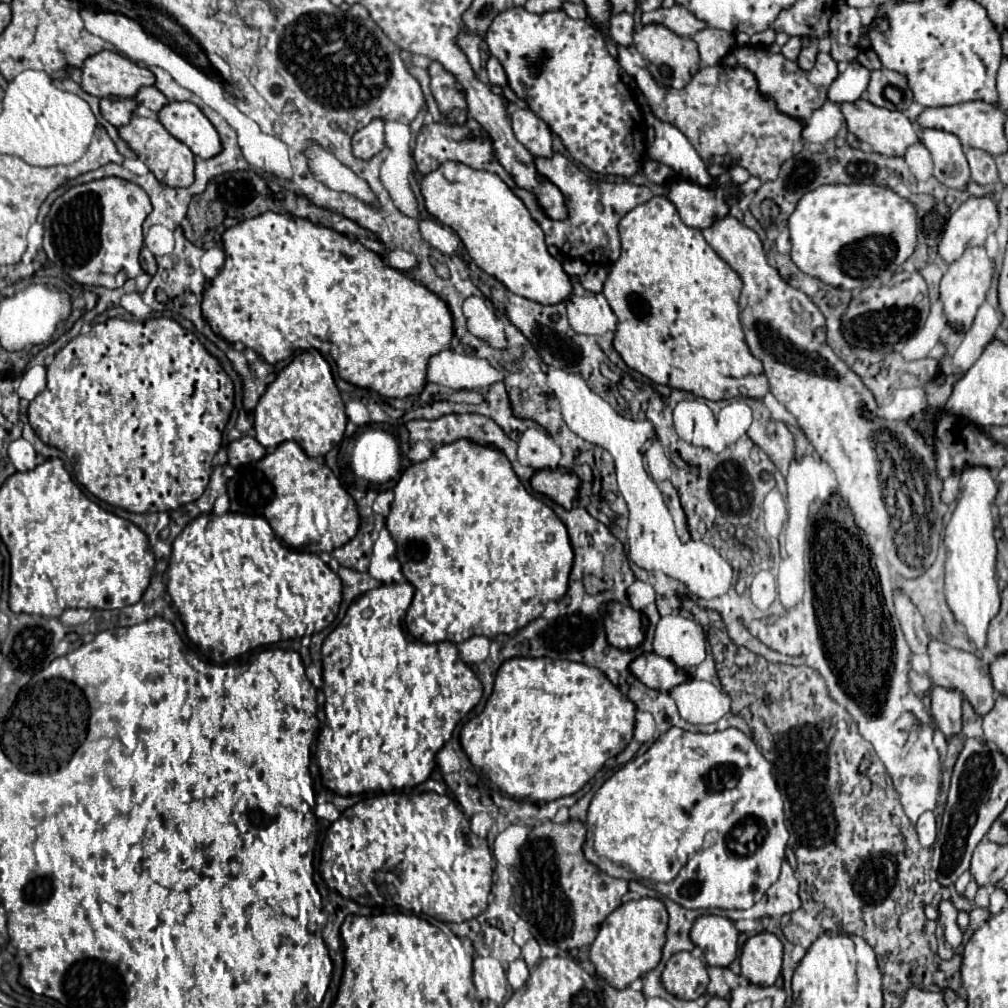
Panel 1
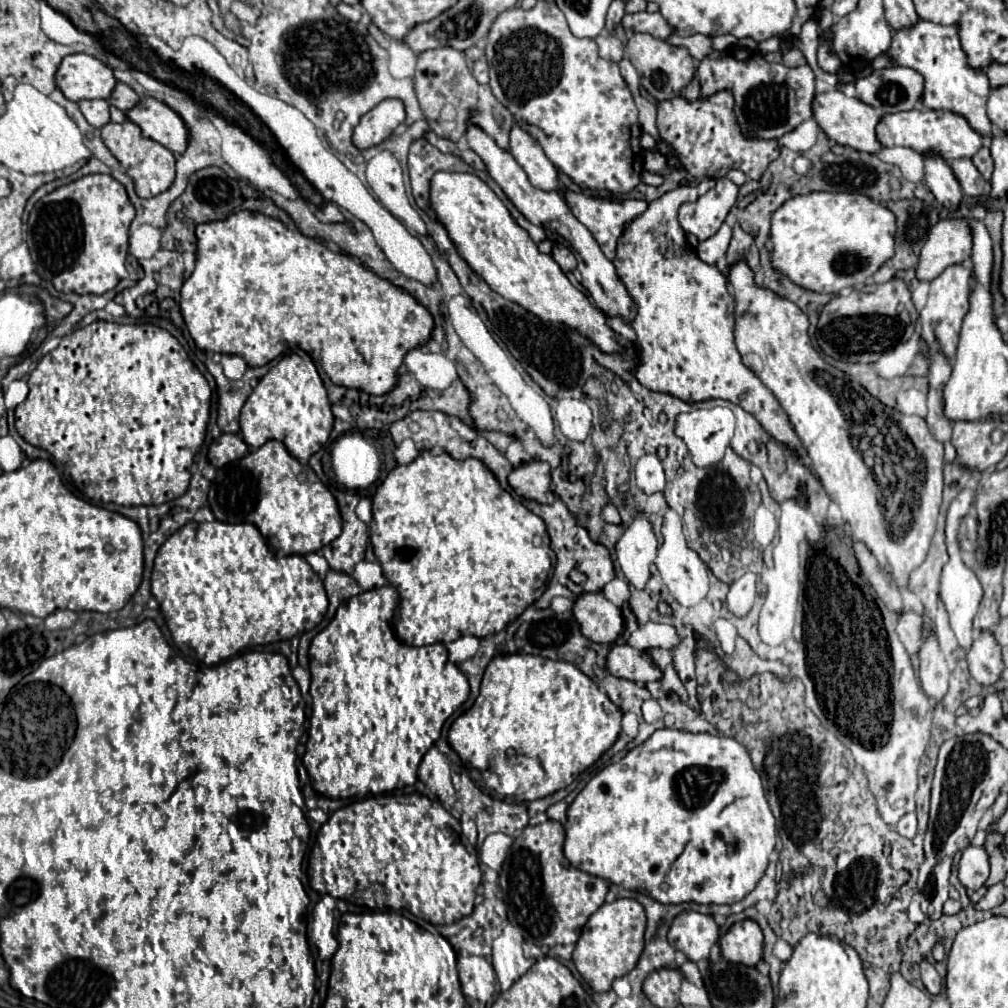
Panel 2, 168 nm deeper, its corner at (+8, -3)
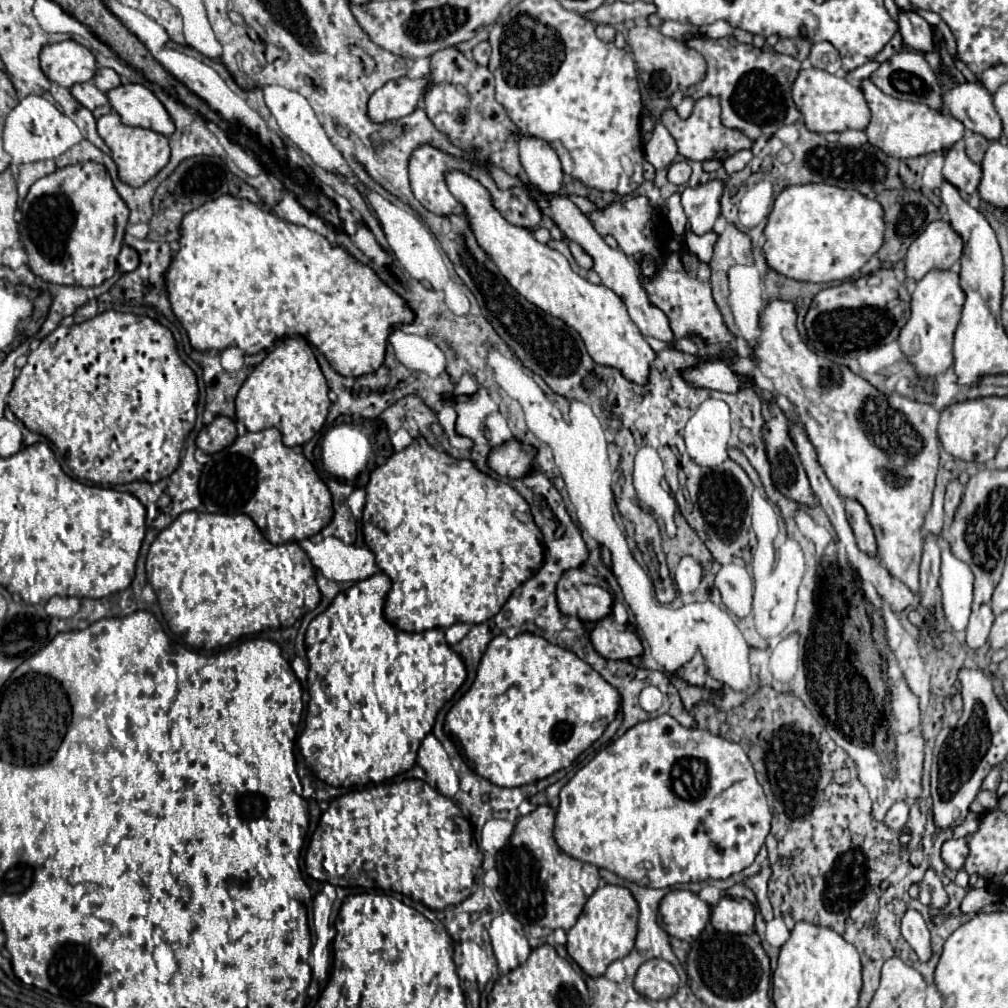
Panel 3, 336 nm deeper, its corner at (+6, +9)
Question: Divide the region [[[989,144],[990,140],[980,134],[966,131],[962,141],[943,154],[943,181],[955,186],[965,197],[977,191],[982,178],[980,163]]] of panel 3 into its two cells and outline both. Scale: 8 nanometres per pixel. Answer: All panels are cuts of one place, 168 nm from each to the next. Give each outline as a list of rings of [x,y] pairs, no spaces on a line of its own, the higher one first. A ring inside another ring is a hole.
[[[966,131],[962,142],[964,142],[965,154],[967,154],[970,161],[980,164],[985,156],[987,147],[989,147],[990,140],[986,140],[980,134]]]
[[[964,142],[955,145],[943,154],[942,174],[943,181],[955,186],[965,197],[977,191],[982,178],[980,164],[970,161],[965,154]]]

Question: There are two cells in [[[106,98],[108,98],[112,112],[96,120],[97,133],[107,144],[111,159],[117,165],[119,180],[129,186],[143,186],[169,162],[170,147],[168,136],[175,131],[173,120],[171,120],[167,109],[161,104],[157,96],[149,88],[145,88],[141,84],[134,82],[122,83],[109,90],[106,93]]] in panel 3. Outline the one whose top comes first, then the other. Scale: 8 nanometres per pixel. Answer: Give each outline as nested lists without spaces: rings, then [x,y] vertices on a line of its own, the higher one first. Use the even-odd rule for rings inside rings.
[[[122,83],[106,93],[112,112],[121,117],[121,122],[153,130],[168,137],[175,131],[175,125],[165,106],[157,96],[141,84]]]
[[[115,112],[101,116],[96,120],[96,126],[97,133],[108,146],[111,159],[117,165],[119,180],[124,184],[133,187],[143,186],[169,162],[170,147],[168,137],[159,134],[159,132],[127,126],[121,122],[121,117]]]

